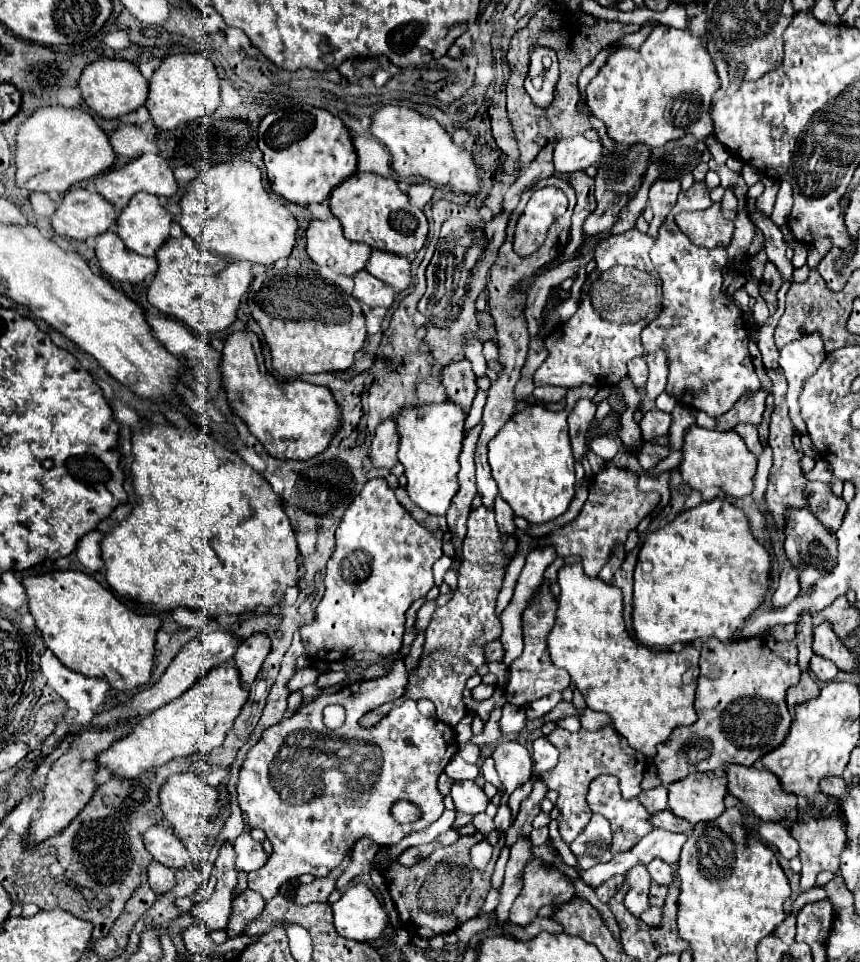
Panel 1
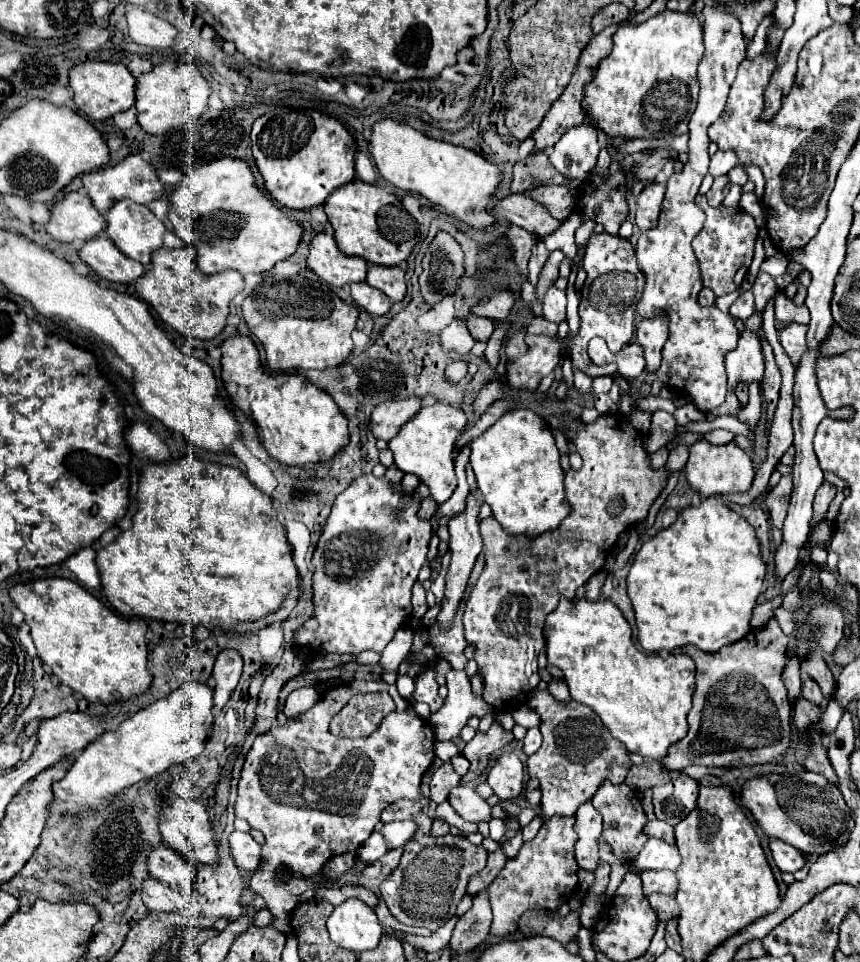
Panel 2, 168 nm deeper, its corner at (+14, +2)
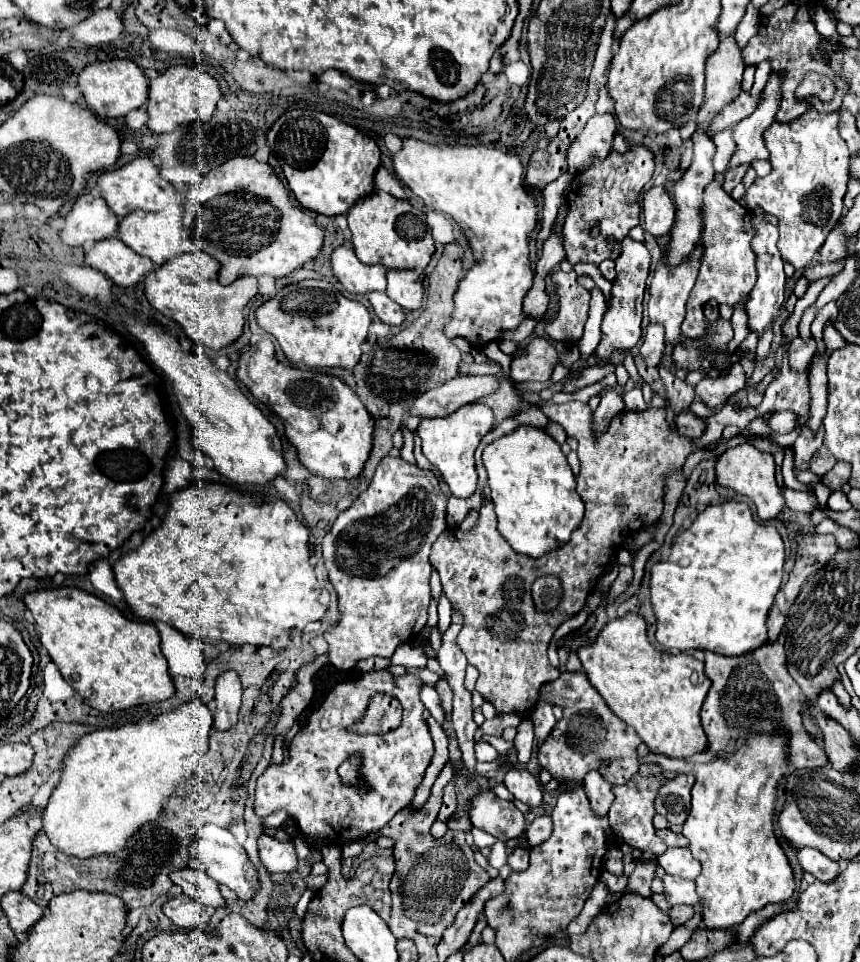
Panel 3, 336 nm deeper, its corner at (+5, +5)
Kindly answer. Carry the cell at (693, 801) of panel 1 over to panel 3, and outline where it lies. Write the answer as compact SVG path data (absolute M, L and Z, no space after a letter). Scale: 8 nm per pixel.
M678 775L664 783L658 791L656 811L670 823L682 825L690 813L690 789L694 785L692 775Z

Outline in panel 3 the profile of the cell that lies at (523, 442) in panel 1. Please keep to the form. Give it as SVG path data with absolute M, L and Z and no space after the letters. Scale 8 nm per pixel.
M520 425L516 431L488 443L482 461L488 471L498 531L514 551L540 557L570 539L570 533L582 521L584 501L576 491L574 473L566 455L544 429Z

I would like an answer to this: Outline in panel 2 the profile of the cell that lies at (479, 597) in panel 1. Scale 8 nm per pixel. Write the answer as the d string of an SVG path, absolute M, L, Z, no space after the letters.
M429 668L425 672L421 672L415 678L415 700L417 702L425 702L431 708L431 714L435 714L441 706L443 706L443 698L437 694L439 684L435 682L435 670Z

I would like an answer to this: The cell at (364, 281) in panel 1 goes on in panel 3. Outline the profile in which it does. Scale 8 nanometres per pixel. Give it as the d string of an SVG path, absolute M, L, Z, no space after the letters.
M384 291L368 293L368 301L372 303L380 321L384 321L388 325L400 325L404 321L404 309L398 303L394 303Z

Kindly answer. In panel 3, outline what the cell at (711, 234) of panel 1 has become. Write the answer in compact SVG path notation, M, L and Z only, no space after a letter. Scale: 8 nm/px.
M712 181L704 189L704 255L700 259L700 271L694 289L690 291L688 299L688 313L682 323L682 333L688 337L700 337L706 329L706 317L702 313L704 303L710 299L718 303L726 303L734 307L740 299L748 299L750 289L754 287L754 281L758 277L756 273L756 253L750 245L754 237L754 225L752 225L752 213L744 209L736 199L732 199L718 181Z

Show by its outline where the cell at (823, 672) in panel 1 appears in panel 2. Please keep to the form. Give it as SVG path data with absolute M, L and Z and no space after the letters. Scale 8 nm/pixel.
M805 680L805 682L803 682L803 692L801 692L801 696L803 696L805 700L813 702L813 704L821 704L821 702L823 702L823 694L821 694L819 686L817 686L813 680Z

